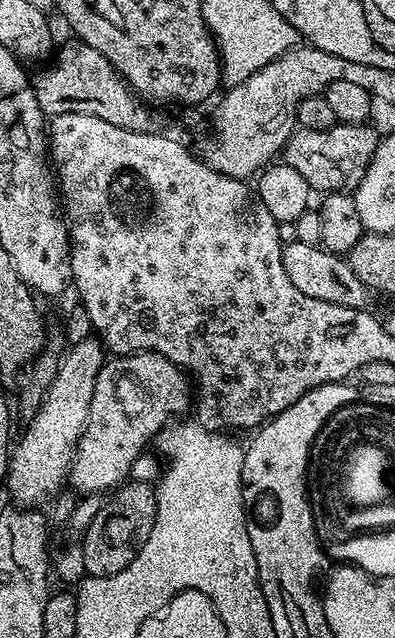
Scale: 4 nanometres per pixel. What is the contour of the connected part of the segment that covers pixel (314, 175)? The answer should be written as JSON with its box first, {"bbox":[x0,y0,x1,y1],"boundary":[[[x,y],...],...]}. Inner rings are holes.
{"bbox":[283,124,379,192],"boundary":[[[338,124],[329,130],[294,129],[283,151],[284,165],[295,168],[295,172],[307,180],[310,191],[352,192],[363,180],[367,164],[371,164],[371,156],[375,156],[379,134],[371,127],[369,124]]]}

